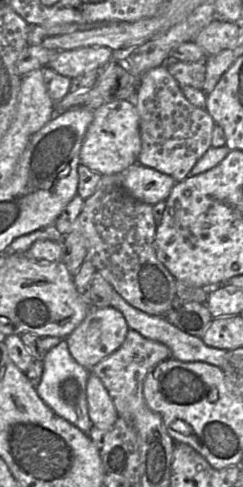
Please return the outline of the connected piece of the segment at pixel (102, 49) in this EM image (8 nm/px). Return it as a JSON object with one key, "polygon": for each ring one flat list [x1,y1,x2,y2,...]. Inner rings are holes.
{"polygon":[[105,46,59,51,48,67,62,76,73,79,87,71,102,69,112,56,113,51]]}

